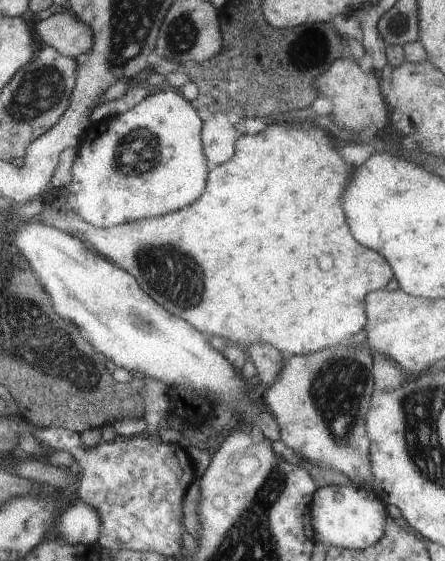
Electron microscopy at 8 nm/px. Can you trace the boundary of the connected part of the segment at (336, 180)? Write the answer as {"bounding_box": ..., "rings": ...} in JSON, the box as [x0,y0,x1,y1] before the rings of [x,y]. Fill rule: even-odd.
{"bounding_box":[37,125,395,358],"rings":[[[271,125],[265,133],[259,135],[245,135],[237,141],[237,155],[221,165],[215,167],[209,175],[209,191],[205,191],[205,195],[193,203],[193,207],[187,207],[185,211],[177,211],[173,215],[165,215],[161,219],[147,219],[141,223],[127,223],[127,225],[115,226],[112,228],[98,228],[92,223],[85,221],[79,214],[76,214],[71,208],[60,208],[57,202],[50,205],[37,216],[40,222],[49,224],[63,231],[69,232],[76,238],[84,240],[85,245],[91,245],[101,254],[117,263],[119,267],[125,267],[125,271],[133,273],[133,277],[141,283],[141,287],[145,287],[145,291],[149,291],[149,295],[153,295],[153,299],[157,297],[157,303],[161,303],[167,311],[173,311],[173,315],[193,323],[193,327],[197,327],[201,333],[211,333],[215,337],[223,337],[227,341],[233,339],[233,343],[239,343],[243,347],[247,347],[249,343],[263,343],[263,345],[273,345],[277,347],[281,353],[290,358],[291,356],[307,355],[307,353],[315,354],[315,351],[321,351],[325,347],[333,347],[339,345],[349,335],[357,335],[365,323],[365,297],[367,293],[375,290],[382,290],[391,283],[391,279],[395,277],[393,268],[383,255],[379,255],[373,249],[363,247],[353,235],[351,229],[347,225],[343,207],[341,207],[341,195],[345,191],[345,187],[349,185],[349,175],[351,175],[351,165],[347,161],[343,161],[343,157],[339,155],[339,151],[333,147],[331,137],[321,129],[321,127],[291,127],[289,131],[289,145],[287,145],[287,125]],[[197,265],[203,271],[203,285],[199,283],[199,271]]]}

